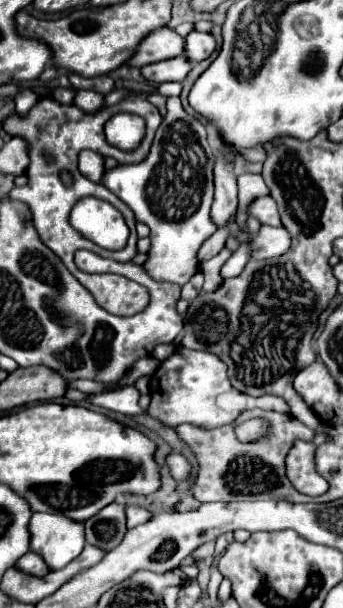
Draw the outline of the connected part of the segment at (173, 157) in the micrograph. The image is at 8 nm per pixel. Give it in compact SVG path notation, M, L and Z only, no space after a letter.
M178 97L168 99L166 115L162 125L158 127L150 153L136 165L116 165L114 169L104 171L102 185L120 197L136 215L136 221L146 223L150 227L150 251L144 263L144 269L158 283L176 283L186 285L192 275L198 271L198 249L206 239L210 239L216 231L216 223L212 221L210 207L214 195L212 169L214 169L214 151L206 141L206 127L192 115L188 115Z

